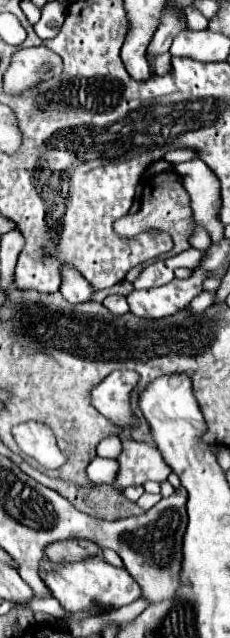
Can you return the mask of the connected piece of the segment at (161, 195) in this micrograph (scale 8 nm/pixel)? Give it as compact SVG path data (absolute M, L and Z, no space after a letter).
M168 171L168 173L162 173L162 175L154 175L154 179L148 179L146 187L144 187L140 211L133 215L127 214L126 217L122 217L122 219L118 219L114 223L114 231L120 237L134 237L138 233L145 232L148 228L166 231L166 233L172 235L174 249L168 251L164 257L172 257L172 255L178 255L178 253L190 249L188 239L192 235L192 229L194 229L190 199L188 199L186 189L180 183L180 177L174 171Z

